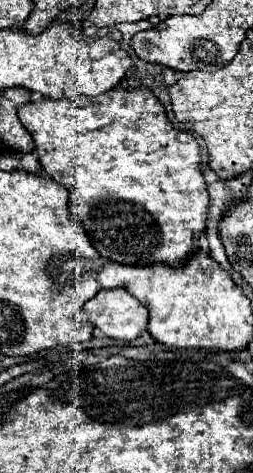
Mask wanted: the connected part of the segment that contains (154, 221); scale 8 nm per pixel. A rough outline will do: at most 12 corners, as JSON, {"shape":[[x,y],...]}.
{"shape":[[149,89],[19,107],[101,257],[205,233],[191,133]]}

